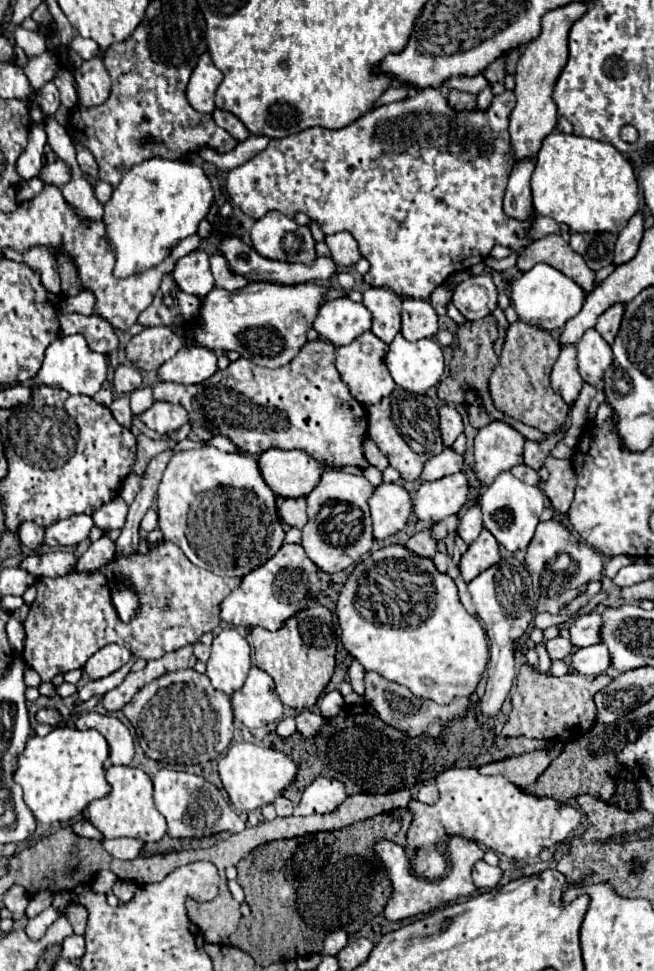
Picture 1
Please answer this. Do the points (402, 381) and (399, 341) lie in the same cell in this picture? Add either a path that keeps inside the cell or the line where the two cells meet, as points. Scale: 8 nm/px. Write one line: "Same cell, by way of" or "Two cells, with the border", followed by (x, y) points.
Same cell, by way of (399, 361)

